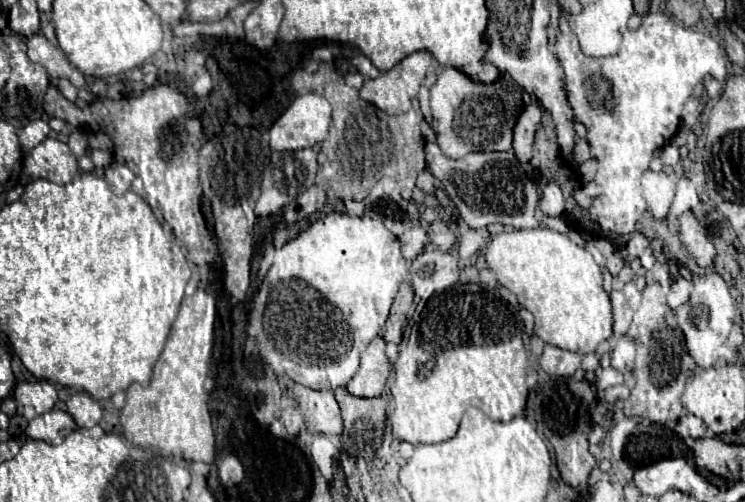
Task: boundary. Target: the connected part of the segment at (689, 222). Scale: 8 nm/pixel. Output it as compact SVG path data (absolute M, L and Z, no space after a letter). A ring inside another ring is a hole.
M686 212L680 218L680 242L686 246L688 254L696 260L698 266L702 266L702 268L712 266L714 256L716 256L716 248L708 240L706 230L698 224L698 220L692 212Z

